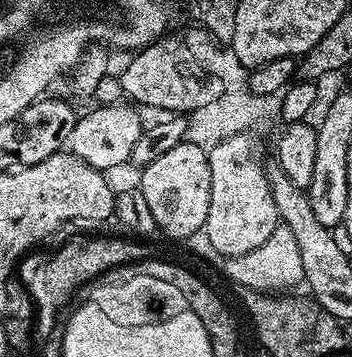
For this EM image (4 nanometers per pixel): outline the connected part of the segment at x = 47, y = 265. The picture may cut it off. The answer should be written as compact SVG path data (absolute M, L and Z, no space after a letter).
M94 237L84 241L68 243L51 254L36 249L22 258L17 266L16 275L26 287L35 307L34 333L43 339L50 333L59 320L58 313L65 310L73 300L79 287L87 284L93 278L105 271L132 264L139 259L148 259L154 251L138 239L124 237Z

